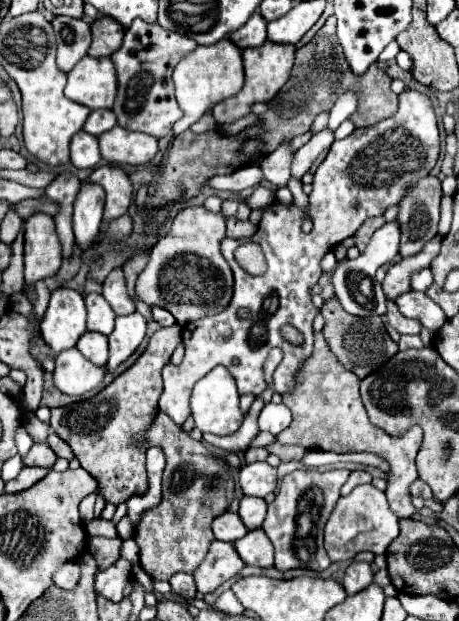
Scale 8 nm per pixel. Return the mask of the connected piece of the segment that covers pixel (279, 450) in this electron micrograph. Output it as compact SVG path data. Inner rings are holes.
M275 440L273 444L269 444L269 446L265 446L269 452L273 452L273 454L277 454L283 462L289 462L289 460L301 460L303 458L303 454L307 452L305 448L301 448L301 446L287 446L287 444L281 444L279 440Z

